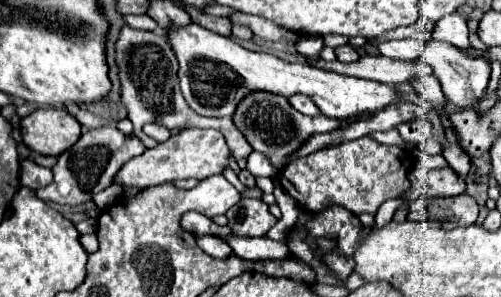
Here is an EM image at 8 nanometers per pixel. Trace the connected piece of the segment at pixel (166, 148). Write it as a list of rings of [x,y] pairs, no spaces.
[[[184,128],[182,132],[170,136],[166,142],[160,142],[156,148],[146,150],[144,154],[132,158],[116,176],[116,184],[150,188],[172,180],[186,180],[186,178],[208,178],[212,174],[222,174],[228,168],[228,160],[232,152],[226,144],[226,138],[212,128]]]

